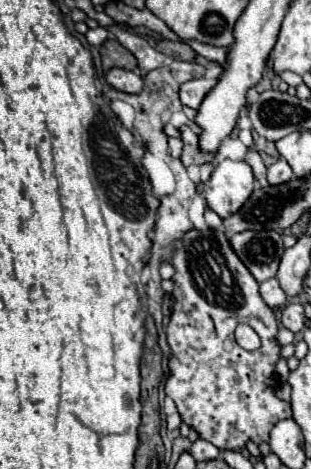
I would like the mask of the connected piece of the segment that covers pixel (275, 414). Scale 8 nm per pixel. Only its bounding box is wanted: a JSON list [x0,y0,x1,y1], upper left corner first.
[164,229,292,449]

